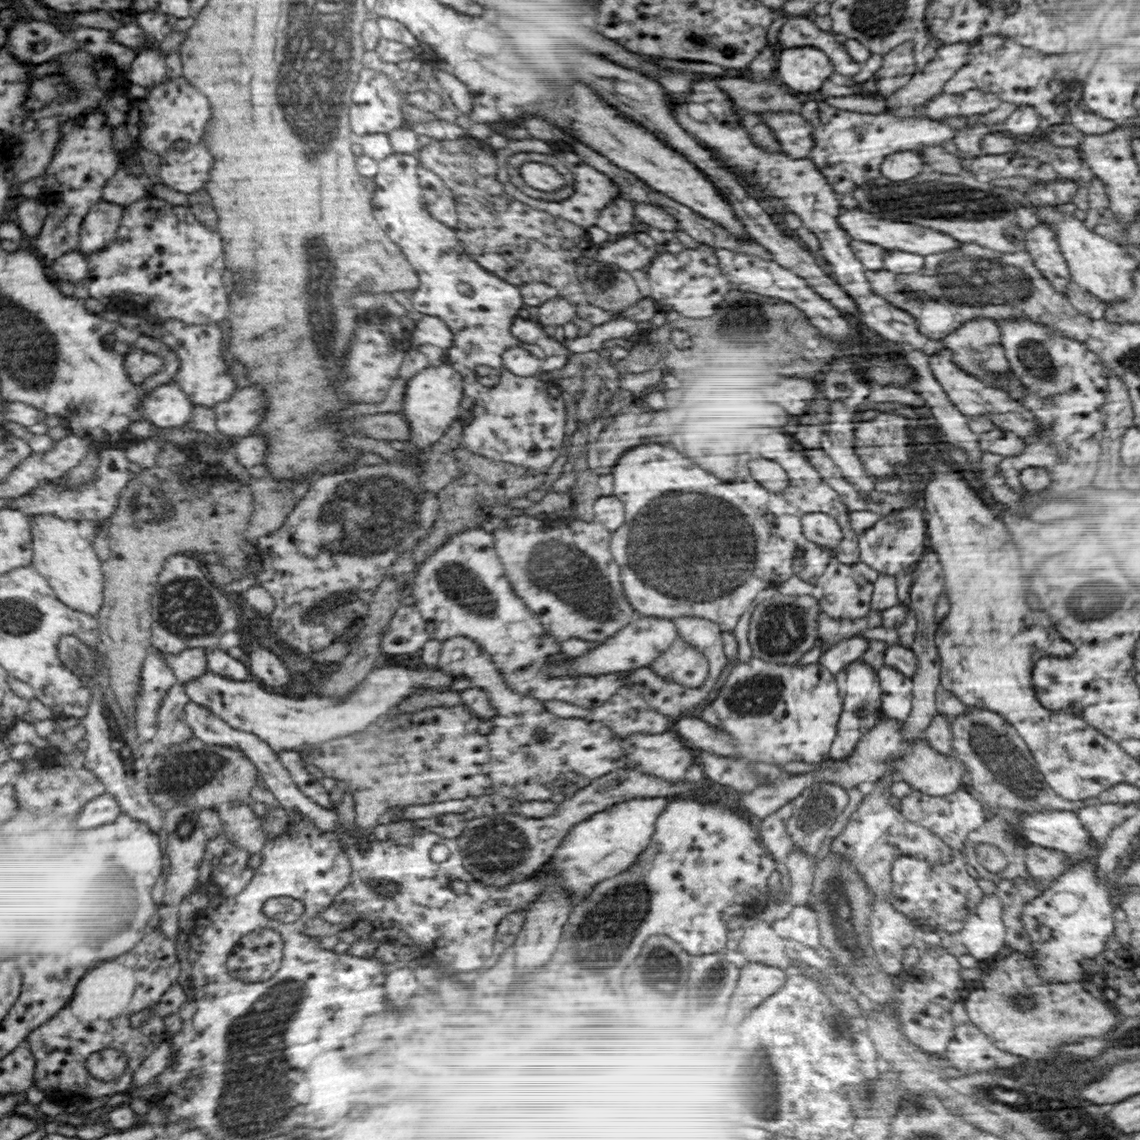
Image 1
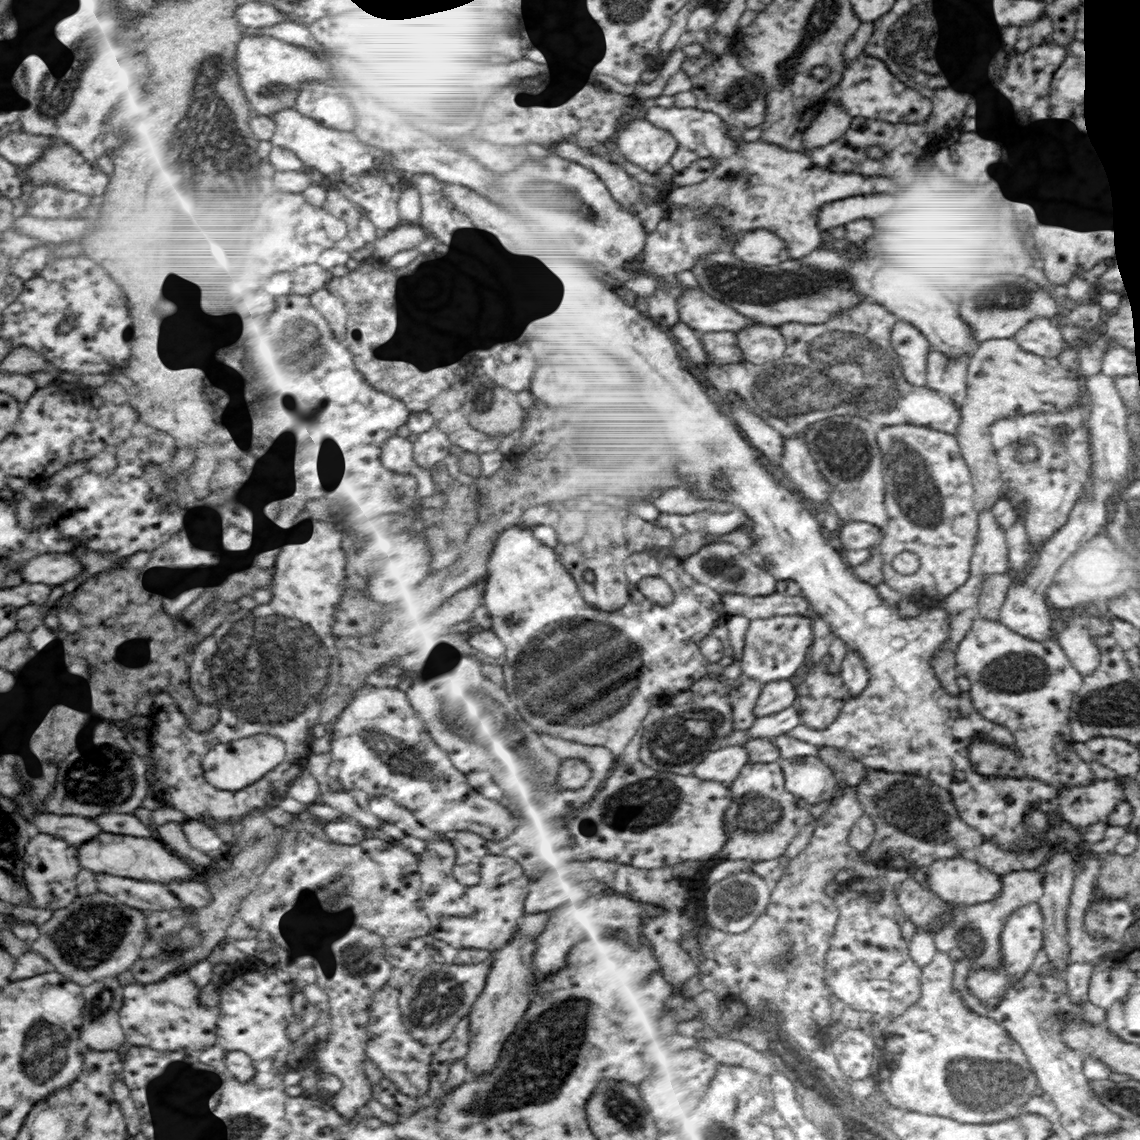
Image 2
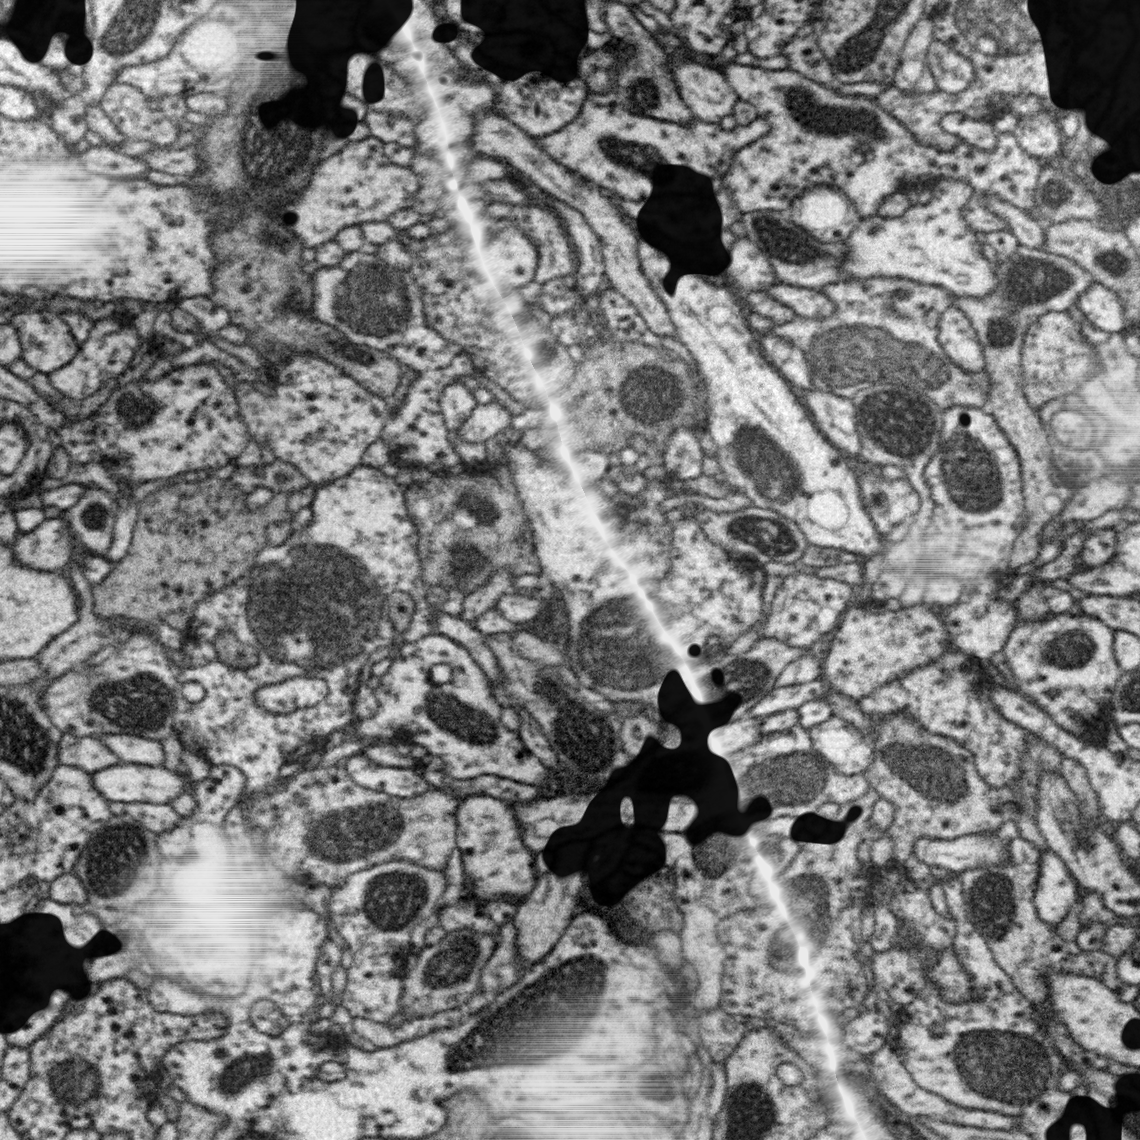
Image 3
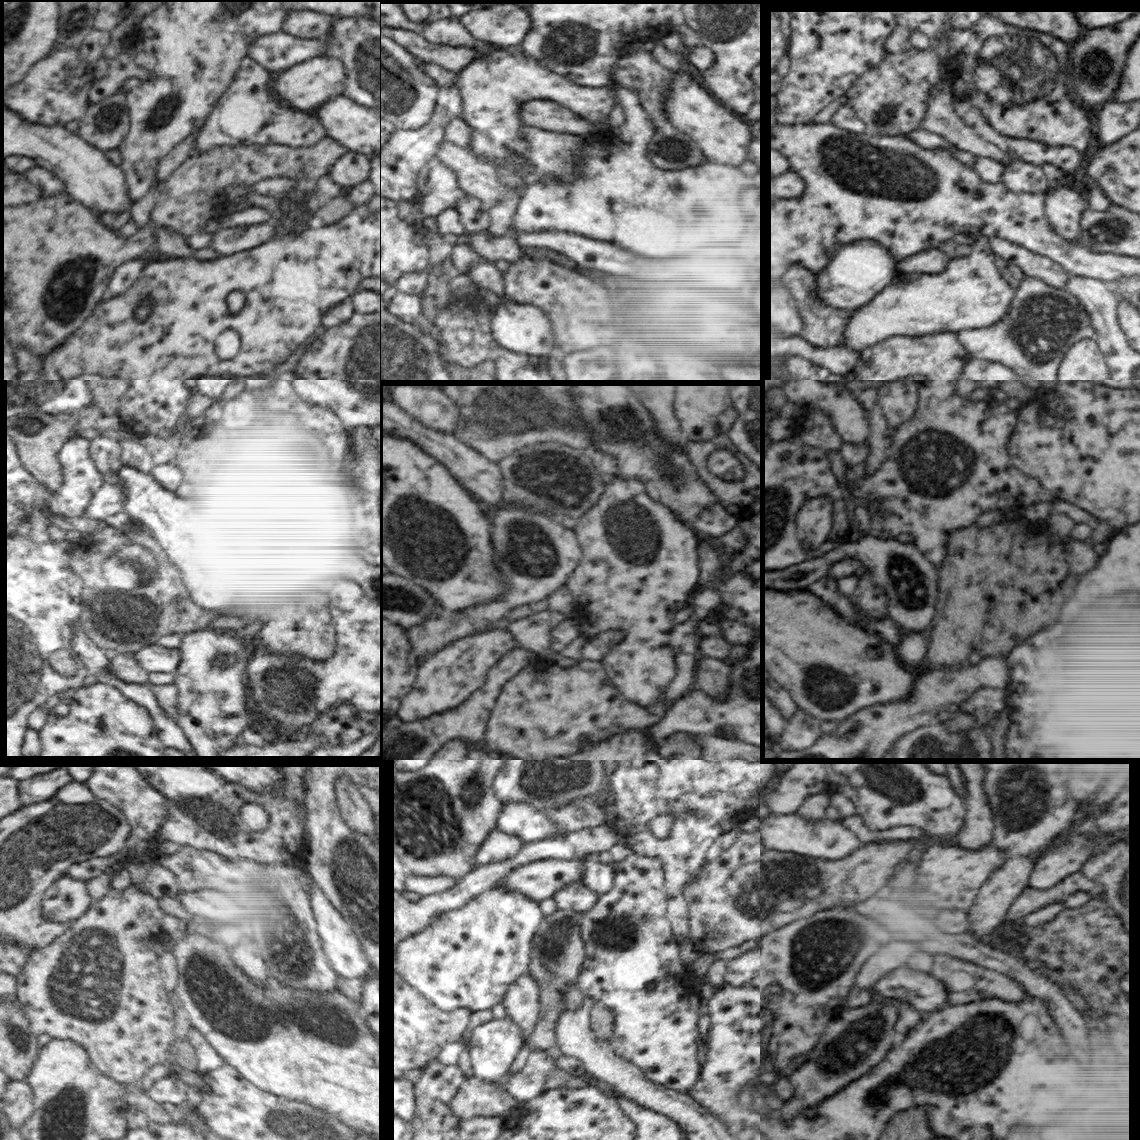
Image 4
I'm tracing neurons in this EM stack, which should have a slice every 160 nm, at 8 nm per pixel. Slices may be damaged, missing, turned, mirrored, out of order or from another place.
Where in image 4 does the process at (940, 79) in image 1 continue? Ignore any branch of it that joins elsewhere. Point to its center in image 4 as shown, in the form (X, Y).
(941, 119)

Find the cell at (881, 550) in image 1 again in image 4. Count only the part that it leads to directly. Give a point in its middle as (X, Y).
(458, 670)

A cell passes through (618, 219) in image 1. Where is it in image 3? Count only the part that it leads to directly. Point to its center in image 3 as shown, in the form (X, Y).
(556, 261)

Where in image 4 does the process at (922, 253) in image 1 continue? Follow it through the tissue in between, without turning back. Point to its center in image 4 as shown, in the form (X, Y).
(779, 310)

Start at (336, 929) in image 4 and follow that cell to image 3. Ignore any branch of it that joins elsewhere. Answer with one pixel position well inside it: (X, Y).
(1056, 893)

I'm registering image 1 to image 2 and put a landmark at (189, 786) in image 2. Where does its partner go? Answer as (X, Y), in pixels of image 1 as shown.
(275, 627)

